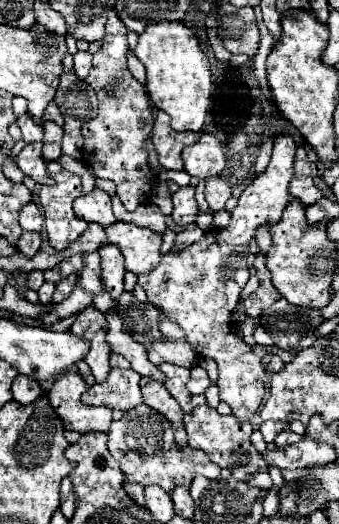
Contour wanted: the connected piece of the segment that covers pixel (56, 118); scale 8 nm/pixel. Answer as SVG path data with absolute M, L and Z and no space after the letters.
M51 102L51 104L47 106L47 110L45 110L45 114L41 116L41 122L47 122L47 120L53 120L53 122L57 122L59 126L63 126L63 116L61 116L61 112L59 112L59 108L57 108L55 102Z

